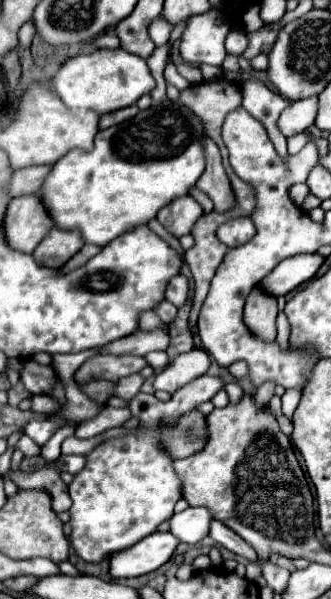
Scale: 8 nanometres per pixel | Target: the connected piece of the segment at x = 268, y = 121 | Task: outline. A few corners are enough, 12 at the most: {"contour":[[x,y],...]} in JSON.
{"contour":[[262,80],[240,82],[242,108],[264,124],[281,158],[287,139],[277,120],[290,102]]}

